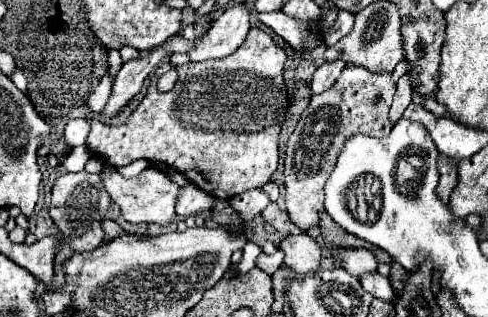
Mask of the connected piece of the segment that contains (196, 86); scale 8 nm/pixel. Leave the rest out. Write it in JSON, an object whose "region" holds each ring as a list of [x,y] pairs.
{"region":[[[252,27],[246,41],[224,59],[208,59],[202,63],[188,63],[178,69],[178,81],[172,91],[158,91],[158,77],[170,71],[170,63],[160,63],[154,71],[148,91],[140,105],[130,113],[124,123],[104,123],[98,117],[88,117],[90,135],[86,147],[108,167],[124,167],[136,159],[162,161],[184,173],[194,185],[212,197],[234,197],[242,191],[262,187],[270,181],[278,167],[278,137],[290,107],[288,87],[284,83],[286,51],[276,45],[270,35],[258,27]]]}

